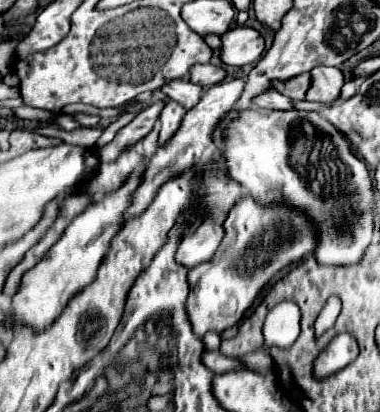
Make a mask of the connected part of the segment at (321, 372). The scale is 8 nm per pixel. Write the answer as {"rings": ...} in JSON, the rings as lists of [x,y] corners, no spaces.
{"rings":[[[338,334],[314,360],[314,378],[326,380],[338,370],[344,370],[358,356],[358,344],[350,334]]]}

